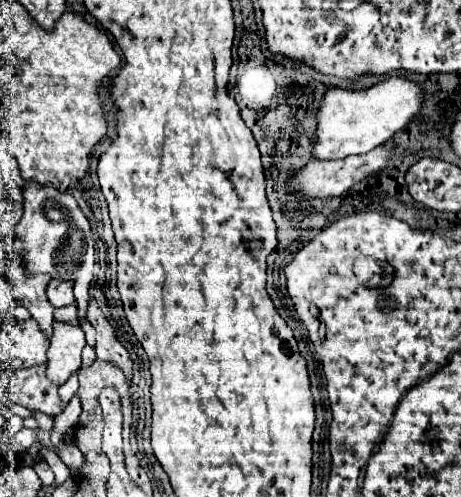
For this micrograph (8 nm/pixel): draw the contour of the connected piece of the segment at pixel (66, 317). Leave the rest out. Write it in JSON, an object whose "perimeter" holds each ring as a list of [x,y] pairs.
{"perimeter":[[[74,302],[71,305],[55,309],[54,318],[58,321],[71,323],[72,325],[78,325],[77,311],[77,303]]]}

